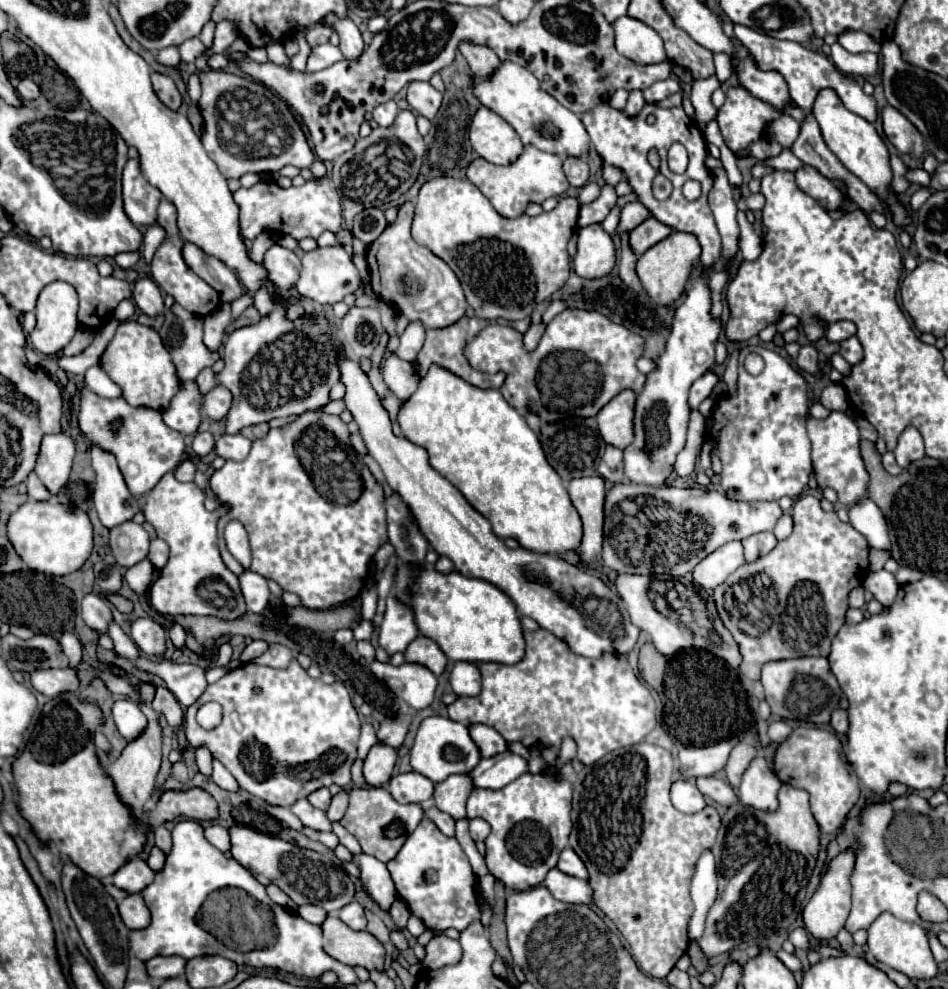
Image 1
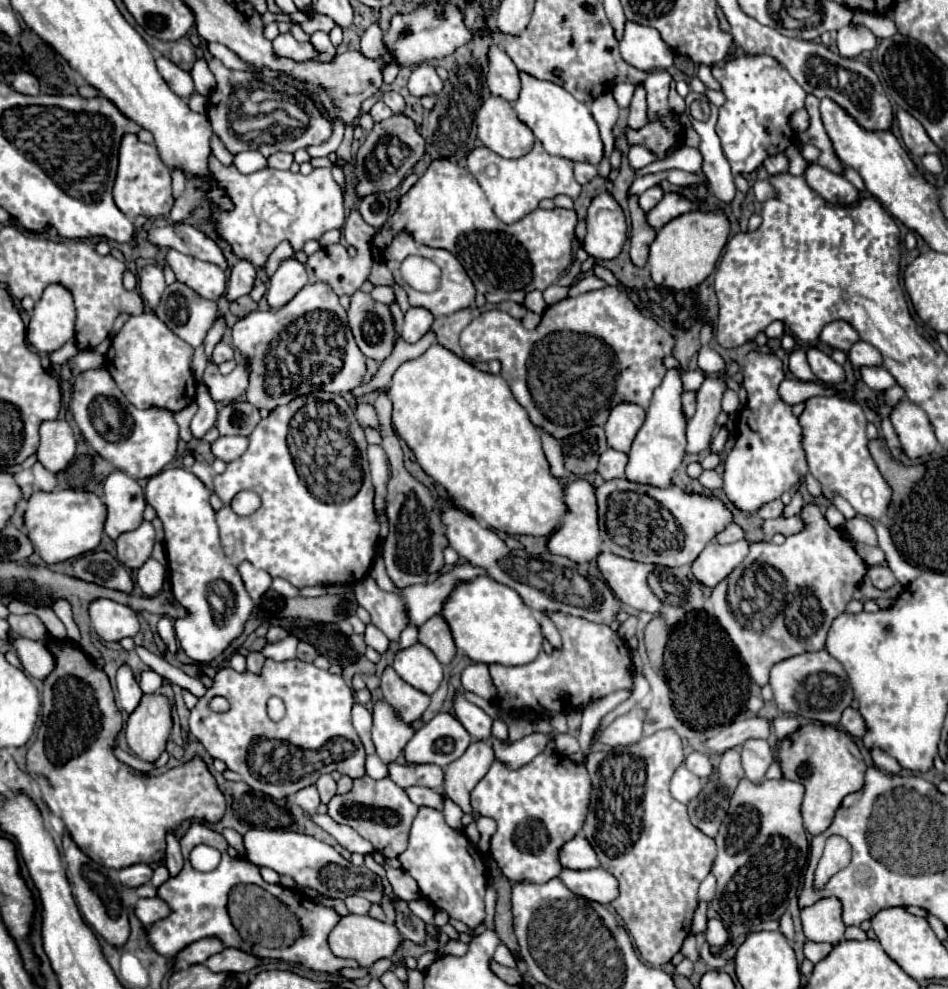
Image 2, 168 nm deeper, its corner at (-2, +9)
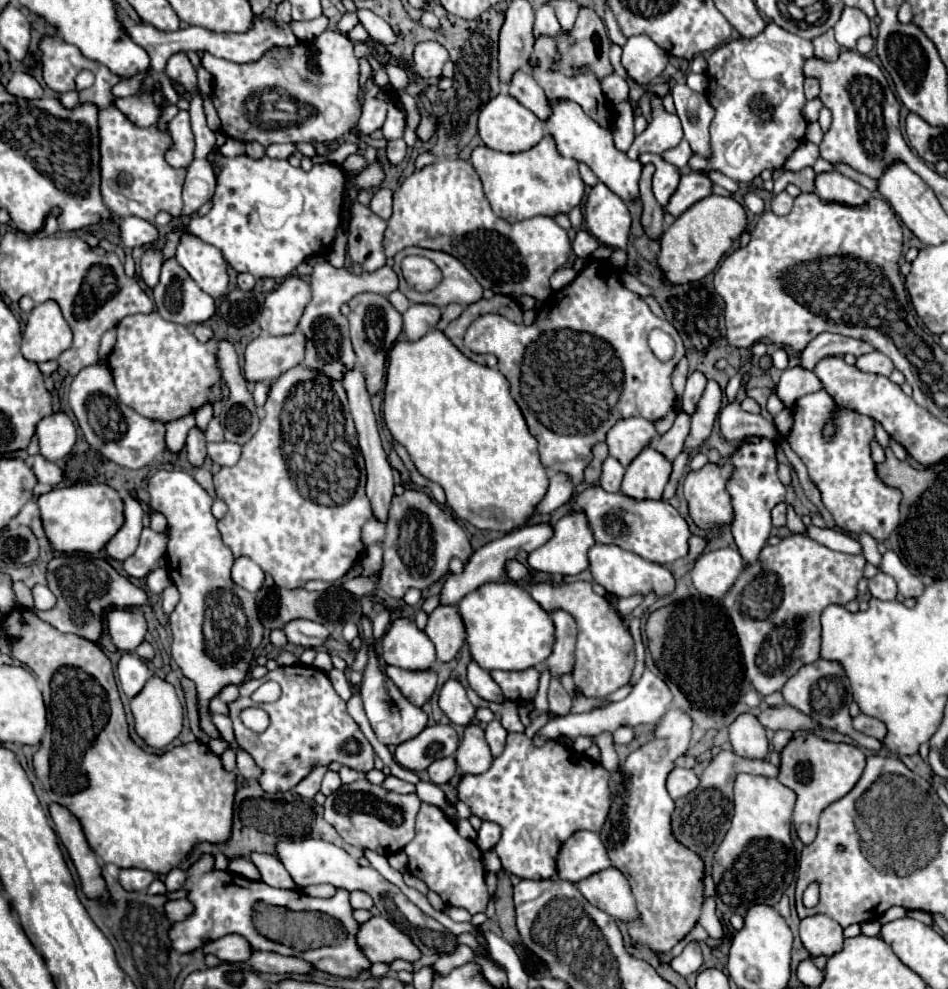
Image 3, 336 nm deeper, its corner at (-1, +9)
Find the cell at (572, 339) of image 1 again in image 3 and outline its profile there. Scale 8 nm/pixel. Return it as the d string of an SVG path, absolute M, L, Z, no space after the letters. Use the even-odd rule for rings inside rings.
M589 259L587 267L571 285L551 293L543 301L533 325L517 325L503 315L487 313L469 325L463 343L473 353L491 353L499 359L499 371L511 383L511 397L525 415L531 435L539 441L541 463L551 471L569 473L575 485L583 481L583 469L589 463L591 447L597 441L605 441L605 433L619 419L641 415L649 421L657 421L671 409L675 399L671 371L679 363L683 349L683 341L673 325L657 317L637 293L625 289L609 261L595 259ZM655 327L669 333L677 343L677 351L669 361L659 361L647 345L647 337Z

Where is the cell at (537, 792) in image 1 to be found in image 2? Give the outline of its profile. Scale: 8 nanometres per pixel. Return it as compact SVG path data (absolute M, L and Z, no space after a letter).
M540 753L530 763L520 769L510 769L502 765L502 761L494 761L490 771L478 781L470 795L472 809L484 817L492 817L498 823L498 831L492 837L490 853L496 859L498 867L510 881L530 881L530 883L546 883L560 875L562 865L558 861L560 847L574 839L574 835L582 829L586 821L586 809L590 805L590 779L586 769L564 755L546 755Z

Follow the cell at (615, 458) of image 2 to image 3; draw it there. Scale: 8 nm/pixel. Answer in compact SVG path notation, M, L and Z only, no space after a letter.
M607 457L607 459L603 461L603 471L601 471L599 485L601 485L605 491L615 493L615 491L619 491L619 487L621 487L623 473L625 473L625 467L623 467L615 457Z

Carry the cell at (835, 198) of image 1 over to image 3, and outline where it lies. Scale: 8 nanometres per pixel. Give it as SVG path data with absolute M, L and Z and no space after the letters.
M837 171L819 173L815 177L815 193L823 201L835 201L843 205L863 205L873 197L871 191L851 181L849 177L843 177Z

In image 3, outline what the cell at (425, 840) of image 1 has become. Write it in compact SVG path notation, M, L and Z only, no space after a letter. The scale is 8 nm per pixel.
M421 803L417 815L417 827L413 841L403 849L409 857L409 873L419 877L427 883L431 891L435 891L447 905L467 909L471 915L485 911L489 903L489 893L485 887L485 867L483 867L483 853L479 847L463 839L455 825L445 817L445 813L429 803Z

